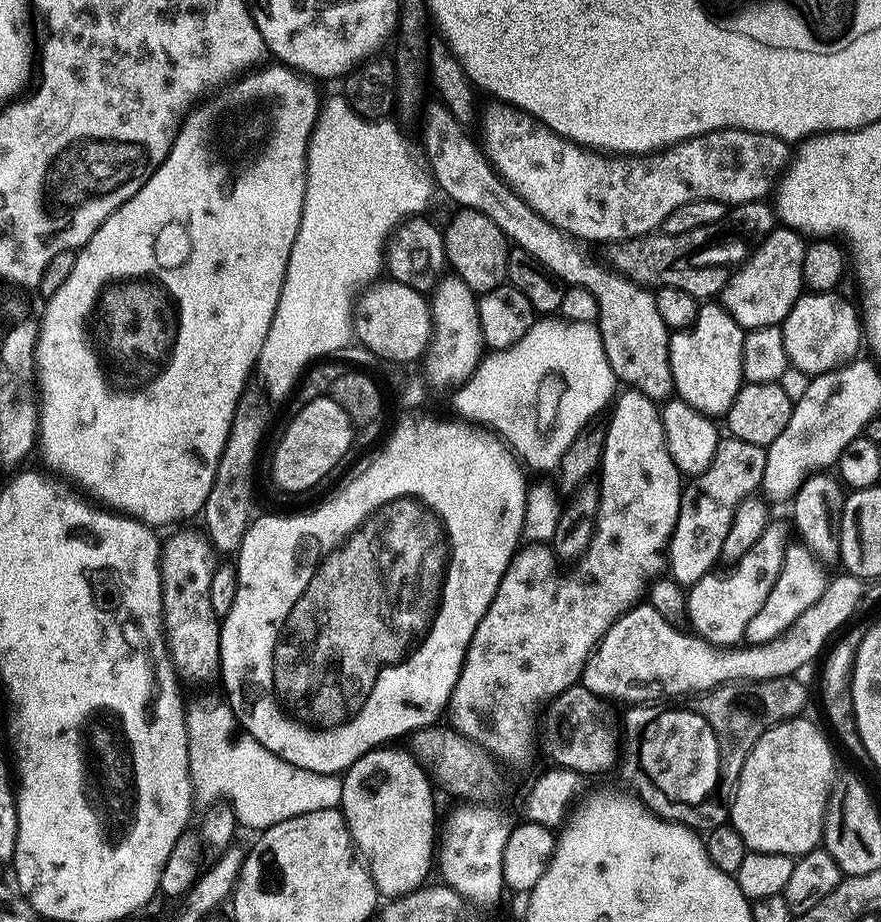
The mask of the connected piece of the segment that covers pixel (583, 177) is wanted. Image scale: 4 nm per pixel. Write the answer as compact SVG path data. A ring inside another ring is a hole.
M504 106L501 109L501 112L497 116L490 117L484 126L484 138L486 140L486 142L484 141L484 148L488 159L492 162L492 167L524 197L524 200L536 212L547 217L556 228L560 228L581 242L587 242L587 240L612 240L611 242L619 242L629 240L635 236L646 236L655 233L663 225L664 220L670 218L670 214L674 214L674 210L678 210L680 206L686 206L686 202L717 200L723 204L735 206L765 199L769 195L767 192L770 191L769 193L771 193L777 187L782 173L790 164L790 152L788 154L788 148L790 148L789 141L783 140L781 136L773 136L771 132L747 132L741 128L723 128L717 132L707 132L701 136L683 140L681 144L673 144L671 148L665 148L659 154L622 156L619 154L601 154L595 150L582 148L578 144L573 144L565 136L551 132L542 121L535 120L528 112L519 111L511 106Z

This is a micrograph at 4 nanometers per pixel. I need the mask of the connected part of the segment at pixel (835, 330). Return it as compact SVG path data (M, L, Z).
M836 292L802 294L783 322L786 354L791 367L805 372L809 377L822 375L846 364L857 355L862 344L862 316L848 300Z

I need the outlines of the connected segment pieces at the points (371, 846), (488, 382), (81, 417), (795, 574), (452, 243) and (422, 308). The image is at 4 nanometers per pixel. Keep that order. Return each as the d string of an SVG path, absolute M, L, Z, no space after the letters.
M400 746L373 748L349 766L342 776L342 802L339 806L348 824L352 843L362 853L366 867L372 873L377 893L387 898L407 896L409 892L421 887L432 868L432 855L438 852L436 804L432 801L433 781L411 751L403 752L396 747Z
M540 318L532 323L530 330L514 346L489 351L472 376L453 391L456 393L452 396L452 404L456 407L455 415L461 421L495 433L517 457L522 458L525 465L556 466L580 433L593 423L592 416L598 415L604 406L609 405L617 391L616 384L616 371L606 358L600 329L595 323Z
M272 62L269 68L264 67L257 67L225 83L207 98L201 99L185 116L162 166L158 166L142 190L138 190L138 194L134 194L134 198L126 201L121 208L114 210L114 214L110 214L110 218L106 218L106 222L102 222L83 248L76 252L70 278L62 282L56 293L47 297L45 304L48 305L44 308L44 318L40 320L41 336L36 347L38 388L42 399L39 447L44 447L44 454L50 463L69 472L102 499L99 501L153 526L176 524L191 516L199 517L204 511L204 503L214 486L218 462L232 433L232 421L238 416L236 403L244 392L248 374L253 373L262 342L266 342L266 334L282 294L290 250L302 218L308 181L308 147L322 112L320 92L316 89L318 84L305 73L280 62Z
M803 542L789 543L785 547L782 570L778 574L770 594L766 594L766 602L762 602L762 610L758 610L758 614L754 614L754 618L750 618L750 626L746 626L744 640L748 644L765 644L778 638L803 612L810 610L810 606L814 606L814 602L818 602L818 598L822 598L822 594L828 589L830 576L829 573L824 573L819 558L821 559L813 549Z
M460 208L457 213L457 216L448 225L443 225L442 228L444 233L444 258L447 267L458 279L466 282L466 286L470 286L472 292L483 294L499 288L508 279L508 271L506 270L510 247L508 237L485 212L476 212L472 208Z
M393 280L385 281L372 290L376 292L369 291L361 297L360 307L364 314L357 315L354 330L357 339L386 362L411 364L416 359L419 361L433 343L431 305L427 297L413 287Z

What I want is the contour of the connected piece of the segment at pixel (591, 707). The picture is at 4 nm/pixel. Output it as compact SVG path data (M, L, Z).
M577 682L572 685L572 687L567 688L562 694L558 694L557 696L552 697L551 700L548 701L546 707L542 712L542 720L544 716L544 752L546 755L552 759L551 763L553 765L568 768L571 772L578 772L581 774L587 774L587 772L604 772L607 768L617 767L618 764L618 752L616 756L616 728L612 725L612 720L608 717L608 708L603 699L601 697L595 696L593 692L589 690L589 688L585 688L583 683Z

